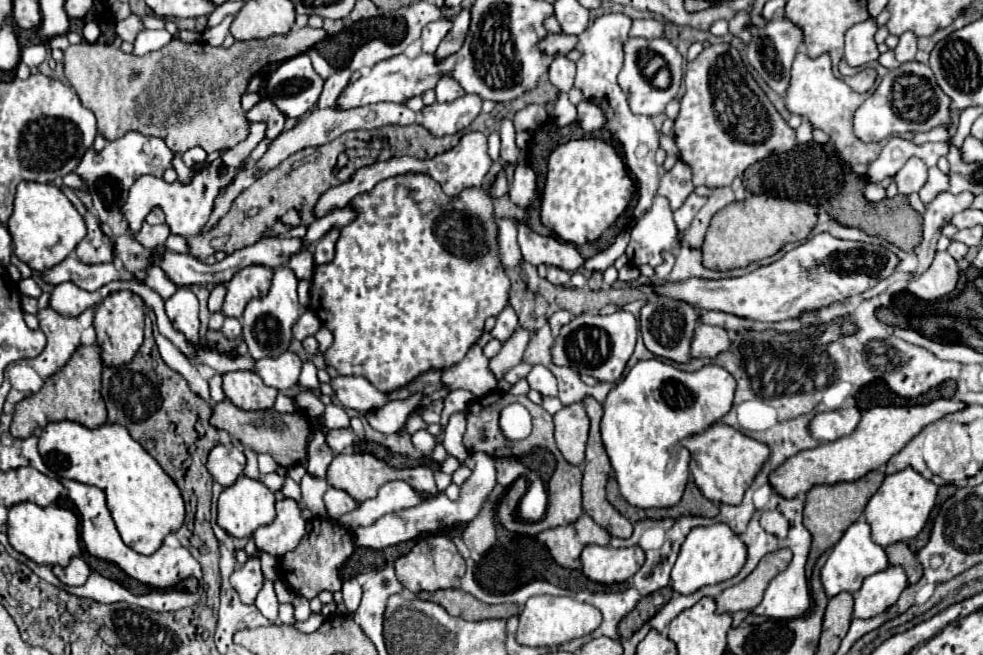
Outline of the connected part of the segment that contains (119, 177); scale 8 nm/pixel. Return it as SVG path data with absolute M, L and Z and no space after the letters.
M129 132L121 140L107 142L107 146L101 152L95 152L93 148L87 150L87 154L81 158L79 166L75 168L75 174L81 176L87 184L87 192L93 198L93 208L95 208L101 224L109 226L113 232L115 262L123 264L127 270L131 270L137 276L137 282L143 282L143 278L145 278L143 270L149 264L149 250L139 246L139 242L135 242L135 236L129 230L121 208L123 208L125 196L129 194L129 188L133 186L133 182L143 174L163 176L163 172L171 166L171 158L173 158L173 152L165 146L165 142L161 138L149 138L139 132Z

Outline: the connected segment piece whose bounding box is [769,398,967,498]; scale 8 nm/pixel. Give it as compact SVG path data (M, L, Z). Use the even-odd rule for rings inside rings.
M939 398L931 404L923 406L875 406L867 410L857 426L857 430L849 436L843 436L835 442L825 442L823 446L801 450L783 462L771 476L769 482L777 494L783 498L795 498L799 494L809 492L819 484L837 484L837 482L855 482L863 478L871 470L879 470L889 462L891 456L899 454L907 446L911 438L915 438L925 426L937 422L939 418L963 410L967 404L957 400Z

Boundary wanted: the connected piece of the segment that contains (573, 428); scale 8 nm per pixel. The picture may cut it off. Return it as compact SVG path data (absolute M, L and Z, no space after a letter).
M583 404L565 406L553 416L553 420L555 442L563 458L573 466L581 466L585 460L585 444L589 434L589 418L585 406Z

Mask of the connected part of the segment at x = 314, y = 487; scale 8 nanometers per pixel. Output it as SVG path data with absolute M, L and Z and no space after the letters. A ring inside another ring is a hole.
M305 474L305 478L301 480L303 502L305 502L307 508L313 512L315 518L325 518L325 516L327 516L325 502L323 502L325 490L327 490L325 478L311 478L309 474Z

